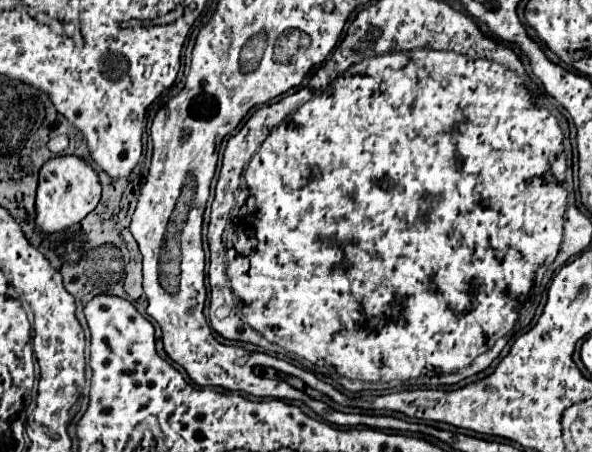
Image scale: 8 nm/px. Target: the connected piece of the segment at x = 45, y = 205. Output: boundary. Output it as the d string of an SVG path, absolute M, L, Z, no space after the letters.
M56 156L50 158L40 168L38 194L36 194L36 218L34 226L38 232L54 234L62 232L74 224L80 224L100 200L100 182L96 172L76 156Z

